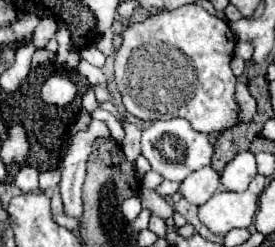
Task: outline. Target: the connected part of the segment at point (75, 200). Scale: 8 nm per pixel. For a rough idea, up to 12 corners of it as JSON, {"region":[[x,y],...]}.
{"region":[[92,120],[72,136],[62,162],[64,212],[82,216],[86,162],[98,138],[112,138],[106,122]]}

